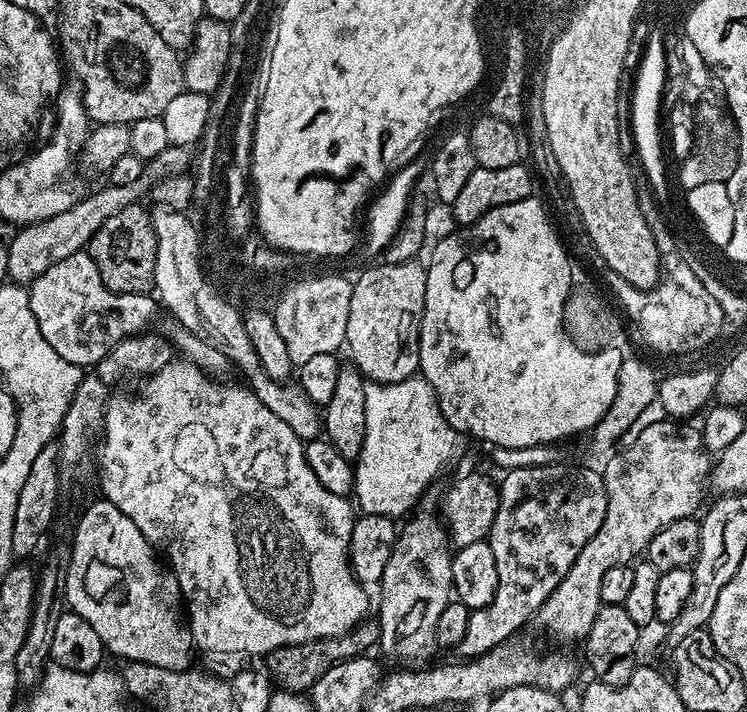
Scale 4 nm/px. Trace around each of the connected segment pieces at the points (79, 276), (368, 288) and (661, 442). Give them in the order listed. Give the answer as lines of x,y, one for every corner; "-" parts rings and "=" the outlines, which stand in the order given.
84,250
54,262
33,280
26,292
26,303
32,311
32,320
38,322
38,330
42,330
42,338
46,338
66,362
74,362
85,370
106,358
118,342
128,336
141,335
158,309
157,301
151,295
110,291
98,274
98,266
94,266
=
419,259
385,264
376,262
360,277
355,277
350,294
350,319
346,321
346,352
349,352
351,363
355,364
365,381
373,384
389,384
402,382
406,378
417,375
420,366
420,323
426,302
426,278
428,269
=
671,418
654,422
654,426
646,426
642,434
627,441
621,452
616,450
608,456
602,467
608,495
606,518
602,518
598,534
582,546
575,566
558,582
554,594
546,598
538,613
541,626
554,639
583,641
601,608
602,574
610,566
632,564
662,526
697,515
696,507
704,496
704,488
706,492
714,460
704,446
703,435
690,424

